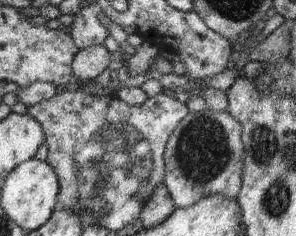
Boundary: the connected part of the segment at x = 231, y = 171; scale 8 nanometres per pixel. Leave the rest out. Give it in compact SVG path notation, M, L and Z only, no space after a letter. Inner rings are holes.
M209 109L189 113L169 136L164 148L164 185L176 208L187 208L204 196L223 195L235 199L242 187L245 147L242 140L242 126L228 112L215 112Z

